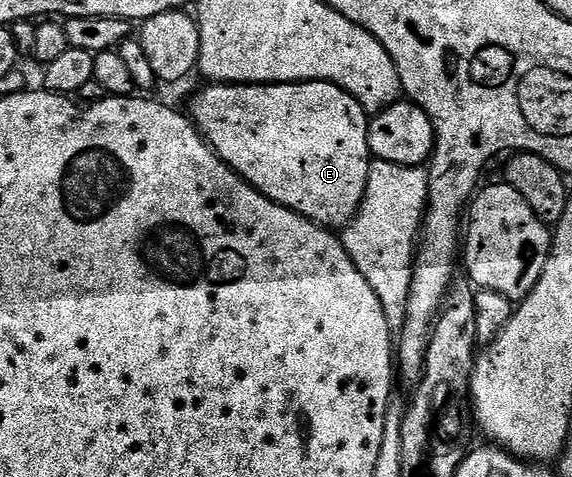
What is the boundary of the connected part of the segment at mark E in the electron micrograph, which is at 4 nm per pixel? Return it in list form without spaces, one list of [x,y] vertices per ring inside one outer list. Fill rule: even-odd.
[[[303,80],[300,84],[215,84],[210,83],[193,100],[191,119],[197,125],[197,131],[205,137],[207,143],[213,148],[213,153],[223,162],[231,166],[255,190],[259,190],[267,198],[271,198],[279,206],[289,208],[314,220],[322,228],[330,230],[344,229],[357,212],[357,207],[363,202],[369,178],[369,165],[371,153],[369,151],[369,121],[365,116],[366,105],[360,104],[350,92],[344,92],[338,84],[329,84],[326,80]]]

